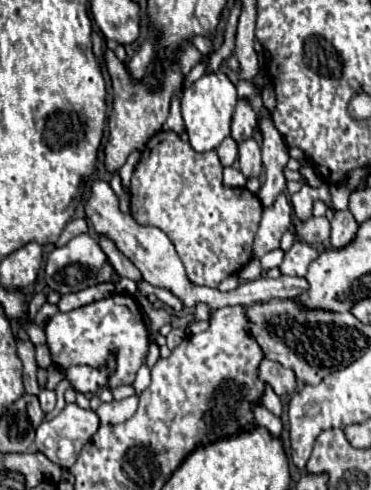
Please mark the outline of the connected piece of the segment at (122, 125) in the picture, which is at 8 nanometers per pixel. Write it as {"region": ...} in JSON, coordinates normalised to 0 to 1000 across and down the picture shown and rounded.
{"region":[[[291,98],[280,102],[280,127],[286,127],[286,139],[291,139],[302,171],[307,171],[307,216],[291,237],[291,290],[280,298],[280,318],[286,318],[280,335],[286,335],[291,351],[313,355],[361,306],[388,306],[394,290],[420,269],[437,265],[437,253],[453,241],[458,200],[464,200],[469,184],[485,180],[485,171],[491,171],[491,151],[485,151],[485,135],[474,127],[464,127],[437,155],[437,184],[410,192],[388,171],[350,163],[334,131]]]}

